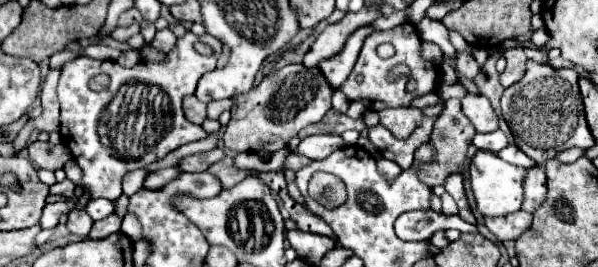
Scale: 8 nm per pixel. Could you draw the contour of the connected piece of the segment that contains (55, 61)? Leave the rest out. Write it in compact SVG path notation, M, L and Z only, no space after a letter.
M60 51L55 53L50 58L50 69L56 69L57 67L62 66L67 61L71 61L78 57L77 53L73 53L71 51Z

